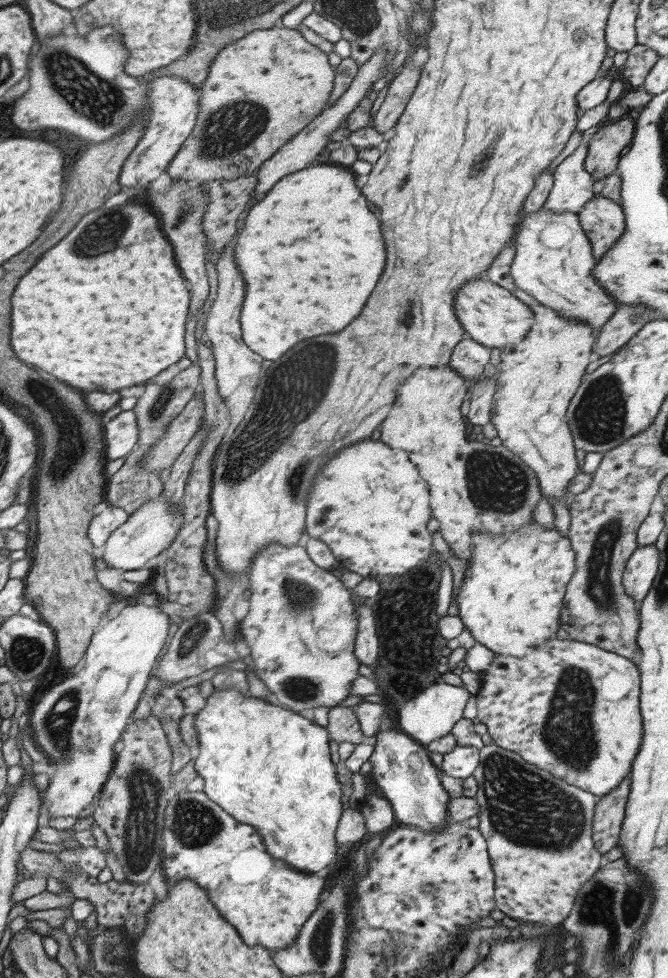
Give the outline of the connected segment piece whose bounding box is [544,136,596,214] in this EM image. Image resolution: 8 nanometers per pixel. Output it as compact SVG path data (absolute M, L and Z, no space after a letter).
M584 136L576 151L560 163L553 173L553 187L544 207L556 214L566 211L578 214L594 196L592 186L596 180L583 166L588 155L589 140L588 136Z

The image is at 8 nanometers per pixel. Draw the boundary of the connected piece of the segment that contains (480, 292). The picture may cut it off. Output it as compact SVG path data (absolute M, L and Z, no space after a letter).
M486 277L465 282L455 292L453 305L466 336L489 349L503 349L506 345L519 343L534 322L532 309L528 305L522 303L507 288L489 281Z

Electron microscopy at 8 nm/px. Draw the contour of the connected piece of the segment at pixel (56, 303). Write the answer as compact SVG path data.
M126 202L124 205L106 208L106 210L100 208L100 210L96 210L96 214L84 216L78 222L78 226L62 242L58 242L52 250L48 250L40 258L40 262L20 280L20 284L14 290L14 298L12 298L12 348L20 360L42 368L44 372L52 374L54 378L62 380L68 386L74 386L74 388L80 388L86 392L94 392L94 390L114 392L120 388L138 386L138 384L154 378L162 370L178 363L185 356L184 324L186 324L186 316L188 316L190 292L184 286L184 278L180 276L174 254L172 254L172 246L162 236L160 222L156 222L156 216L158 213L154 209L147 210L144 206L136 205L136 202L132 202L132 205Z

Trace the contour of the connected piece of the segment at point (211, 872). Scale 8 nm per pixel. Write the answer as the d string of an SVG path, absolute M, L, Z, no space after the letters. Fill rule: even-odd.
M184 791L169 800L165 808L163 840L166 858L162 860L162 870L169 887L180 880L190 880L204 888L212 904L220 914L240 932L248 946L266 946L270 950L284 950L295 944L304 922L316 913L322 903L326 878L318 874L304 874L290 868L286 862L276 860L266 852L260 831L252 825L238 822L223 808L212 802L204 791Z

